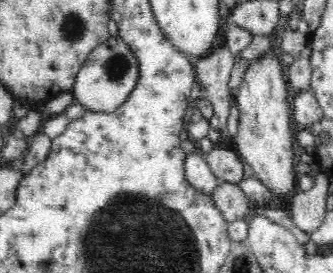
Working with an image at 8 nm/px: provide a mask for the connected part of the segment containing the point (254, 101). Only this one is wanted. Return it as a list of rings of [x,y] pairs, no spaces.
[[[268,51],[254,61],[250,61],[238,89],[238,94],[234,95],[234,103],[237,103],[239,109],[239,126],[234,141],[230,141],[230,146],[234,148],[243,162],[252,169],[252,173],[254,173],[252,177],[257,179],[270,194],[267,197],[267,202],[264,201],[258,207],[263,207],[266,211],[278,211],[280,209],[280,211],[289,213],[292,196],[297,191],[297,176],[294,166],[296,155],[294,155],[294,147],[292,147],[294,137],[292,137],[292,129],[290,129],[290,104],[286,101],[289,90],[286,80],[282,77],[282,63],[278,61],[273,51]]]

